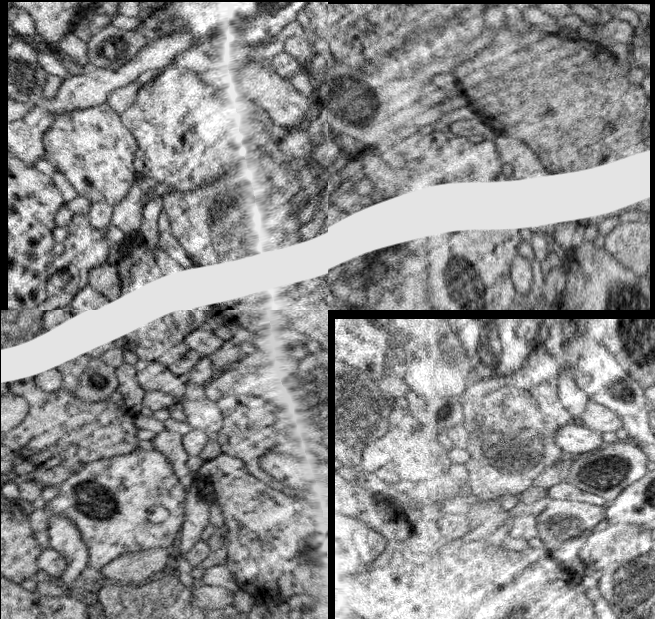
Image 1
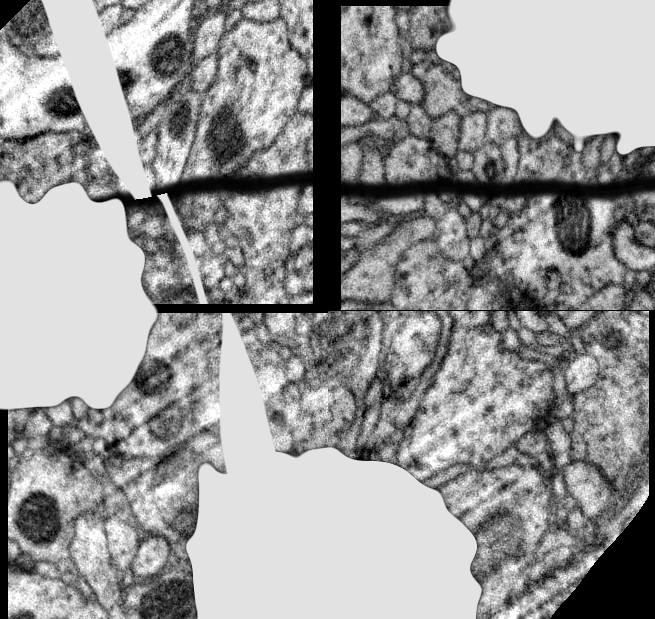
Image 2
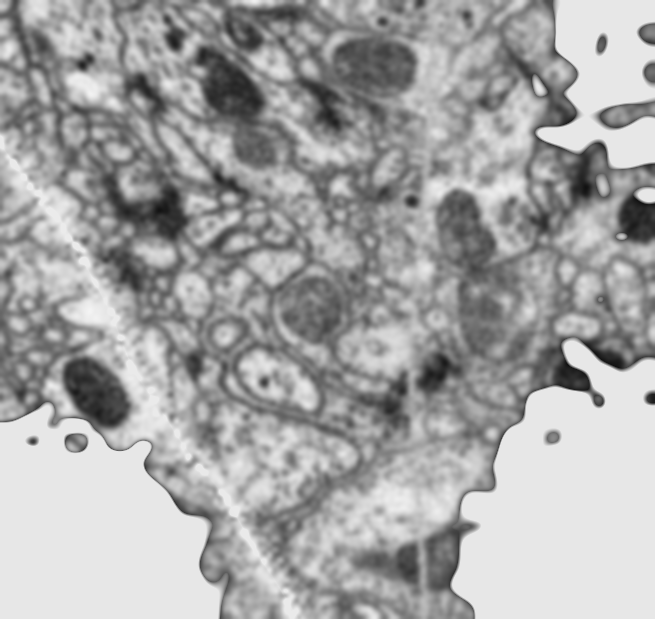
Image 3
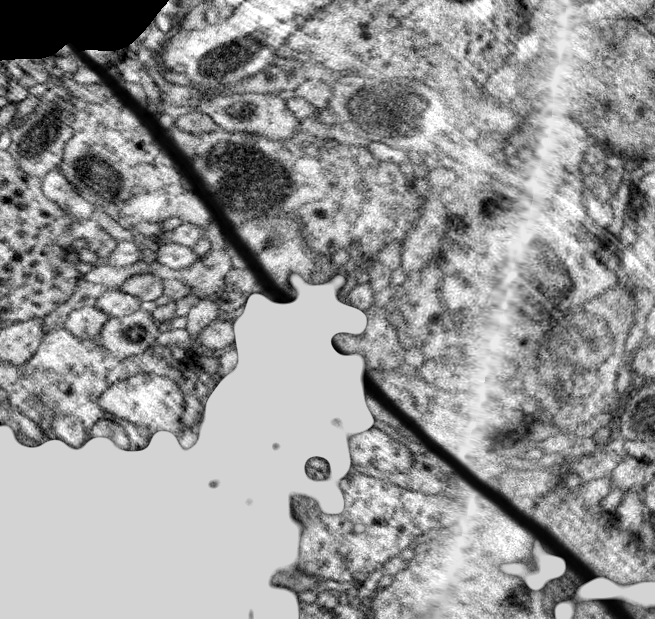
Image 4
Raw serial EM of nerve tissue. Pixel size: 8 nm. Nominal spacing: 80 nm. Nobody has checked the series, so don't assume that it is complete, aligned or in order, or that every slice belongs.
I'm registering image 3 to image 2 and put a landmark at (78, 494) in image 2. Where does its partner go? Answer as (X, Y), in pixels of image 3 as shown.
(600, 233)

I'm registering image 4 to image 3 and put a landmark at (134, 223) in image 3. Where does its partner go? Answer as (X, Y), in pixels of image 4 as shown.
(193, 314)

